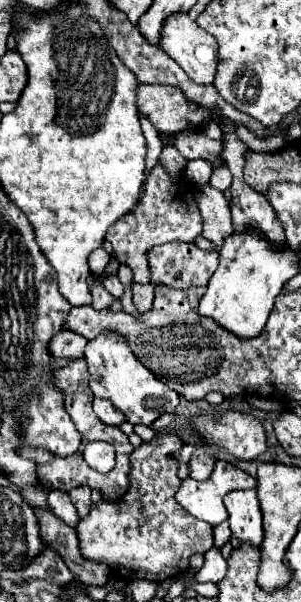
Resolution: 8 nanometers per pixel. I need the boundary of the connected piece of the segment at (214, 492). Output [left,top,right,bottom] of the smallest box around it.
[175,460,257,526]

